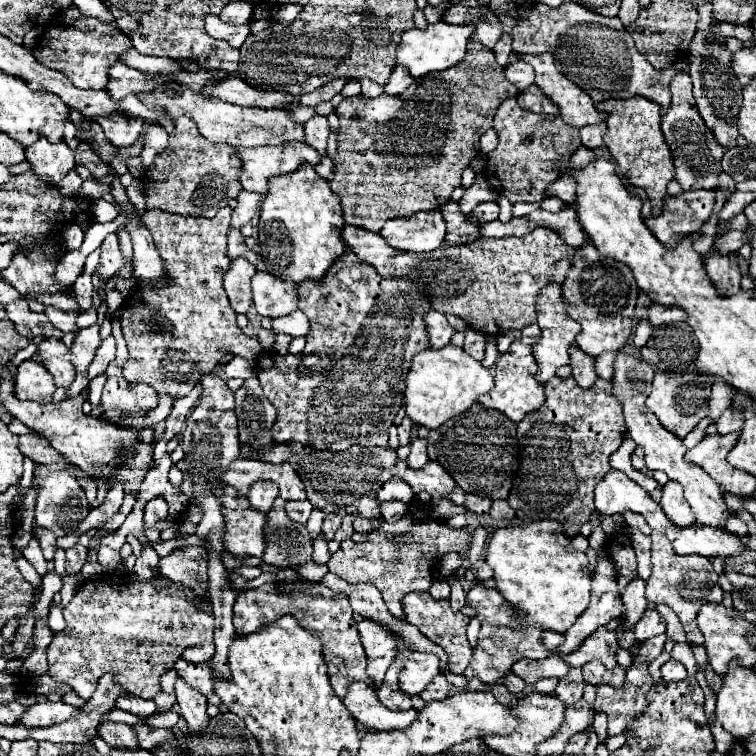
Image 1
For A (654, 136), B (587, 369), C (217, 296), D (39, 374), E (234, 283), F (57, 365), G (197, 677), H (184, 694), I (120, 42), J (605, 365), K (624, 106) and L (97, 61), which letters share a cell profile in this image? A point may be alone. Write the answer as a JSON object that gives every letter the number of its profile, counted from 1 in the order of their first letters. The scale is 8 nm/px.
{"A":1,"B":2,"C":3,"D":4,"E":5,"F":6,"G":7,"H":8,"I":9,"J":10,"K":1,"L":9}

